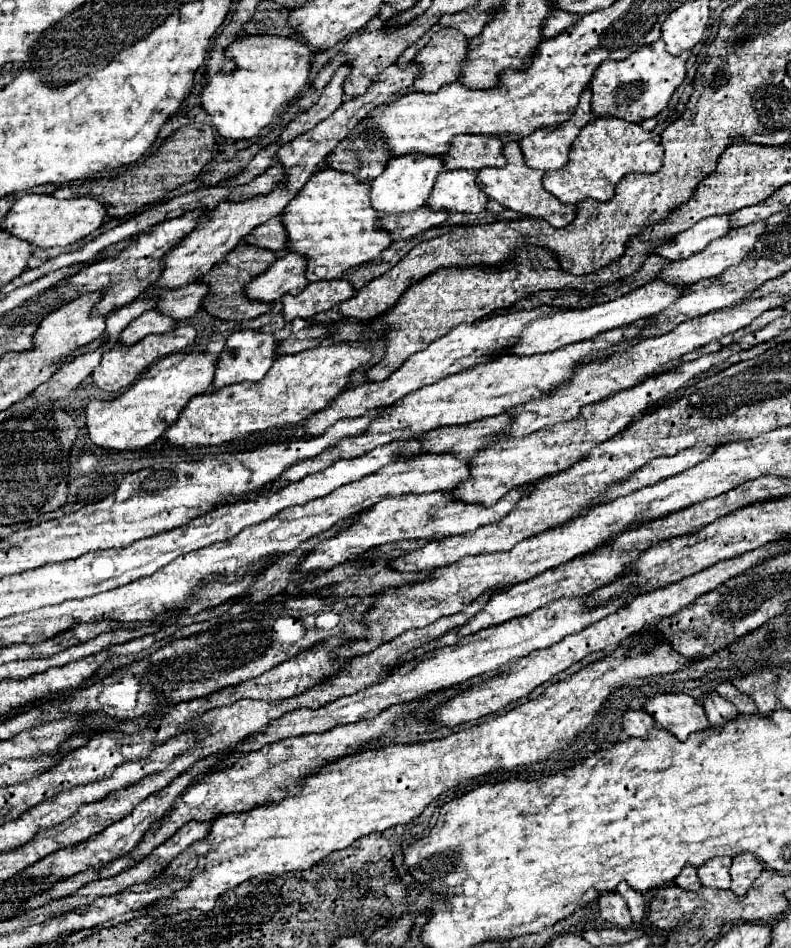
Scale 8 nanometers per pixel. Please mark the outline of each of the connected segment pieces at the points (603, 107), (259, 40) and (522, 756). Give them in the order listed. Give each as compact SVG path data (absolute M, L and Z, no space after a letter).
M655 41L637 49L625 61L603 61L591 81L591 111L595 117L617 117L629 123L641 123L643 119L655 117L659 111L665 109L667 101L671 99L673 91L683 83L687 73L687 59L689 53L671 55L665 51L663 41Z
M253 35L253 37L243 37L233 41L227 49L225 55L233 59L235 71L227 75L213 75L209 77L207 85L203 87L199 95L201 107L211 115L213 127L217 133L225 139L253 139L259 135L259 131L267 125L271 125L287 107L307 89L309 81L309 71L311 71L311 49L297 39L289 37L277 37L277 35Z
M635 643L631 653L625 655L629 649L619 645L609 657L587 665L565 681L549 685L539 697L487 723L437 741L365 749L341 757L309 775L299 793L287 795L279 803L257 805L245 813L229 813L215 819L209 835L189 845L189 849L179 853L165 873L161 873L161 877L187 879L189 883L181 891L151 903L147 907L149 915L159 919L185 909L207 913L227 889L235 889L257 875L311 869L329 853L349 847L363 835L379 833L419 817L435 797L465 779L497 769L527 767L539 759L547 759L555 749L567 747L567 743L595 719L613 689L633 679L673 673L689 663L689 659L679 653L669 655L667 649L671 649L671 645L665 643L645 645L643 649L655 649L649 657L641 657L639 649L641 643Z

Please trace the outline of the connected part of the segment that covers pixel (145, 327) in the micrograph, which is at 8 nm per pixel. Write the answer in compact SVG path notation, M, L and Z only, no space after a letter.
M151 309L151 311L141 313L137 319L131 321L131 325L127 325L125 331L121 331L119 343L129 347L151 333L167 333L167 331L175 329L175 325L177 325L175 321L169 321L167 317L161 317L159 313L153 313L153 309Z

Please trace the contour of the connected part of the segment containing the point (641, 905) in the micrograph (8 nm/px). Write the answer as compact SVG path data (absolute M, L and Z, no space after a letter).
M621 881L621 883L617 885L617 893L625 897L633 921L635 921L635 923L641 923L641 921L645 919L645 897L643 897L641 893L637 893L633 887L629 887L625 881Z

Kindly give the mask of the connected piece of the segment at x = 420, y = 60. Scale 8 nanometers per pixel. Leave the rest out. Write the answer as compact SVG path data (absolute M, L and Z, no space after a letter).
M453 27L433 33L431 41L415 55L415 63L421 67L417 79L401 95L413 91L433 93L447 83L455 83L467 55L467 45L469 41Z

